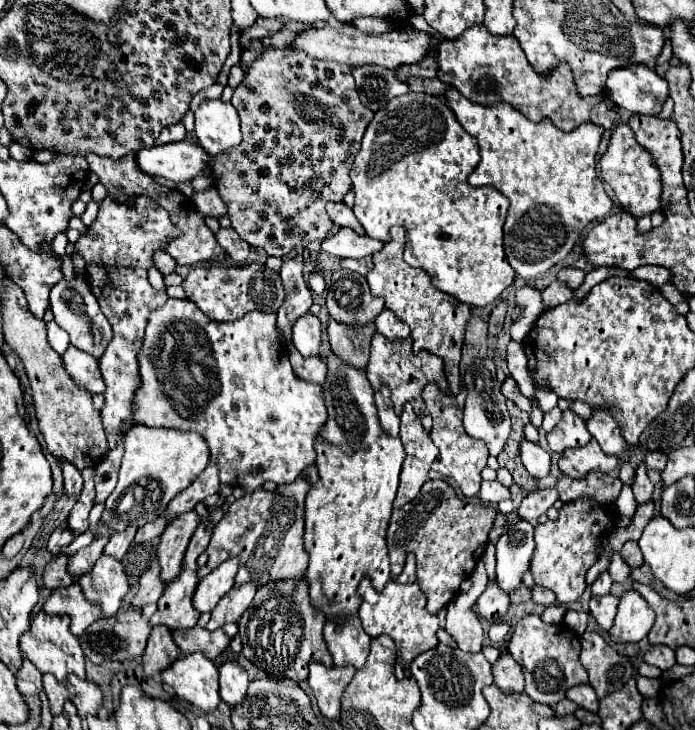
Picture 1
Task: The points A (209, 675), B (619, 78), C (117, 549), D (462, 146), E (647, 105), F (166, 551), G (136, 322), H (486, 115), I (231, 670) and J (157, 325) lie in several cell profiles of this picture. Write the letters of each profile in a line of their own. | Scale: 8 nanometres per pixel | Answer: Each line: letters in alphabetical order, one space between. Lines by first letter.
A
B E
C
D
F
G
H
I
J

